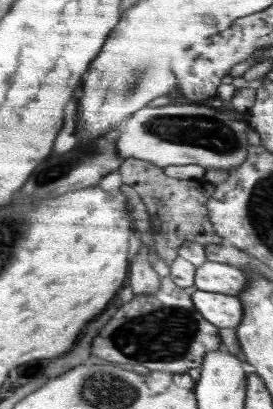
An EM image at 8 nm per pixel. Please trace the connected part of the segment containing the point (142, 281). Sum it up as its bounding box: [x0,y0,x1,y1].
[129,248,160,296]

